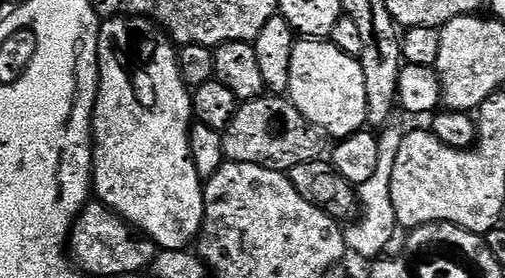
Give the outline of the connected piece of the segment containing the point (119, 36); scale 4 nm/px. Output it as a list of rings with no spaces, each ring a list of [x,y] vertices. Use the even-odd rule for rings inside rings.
[[[120,16],[103,20],[96,36],[98,39],[98,98],[94,101],[92,122],[93,196],[103,205],[108,206],[116,216],[126,220],[143,238],[153,241],[159,250],[187,248],[202,229],[204,185],[196,175],[196,167],[190,158],[190,126],[194,116],[194,102],[191,90],[187,89],[184,79],[180,75],[178,49],[173,41],[164,36],[161,28],[156,27],[153,21],[148,21],[143,16]]]

